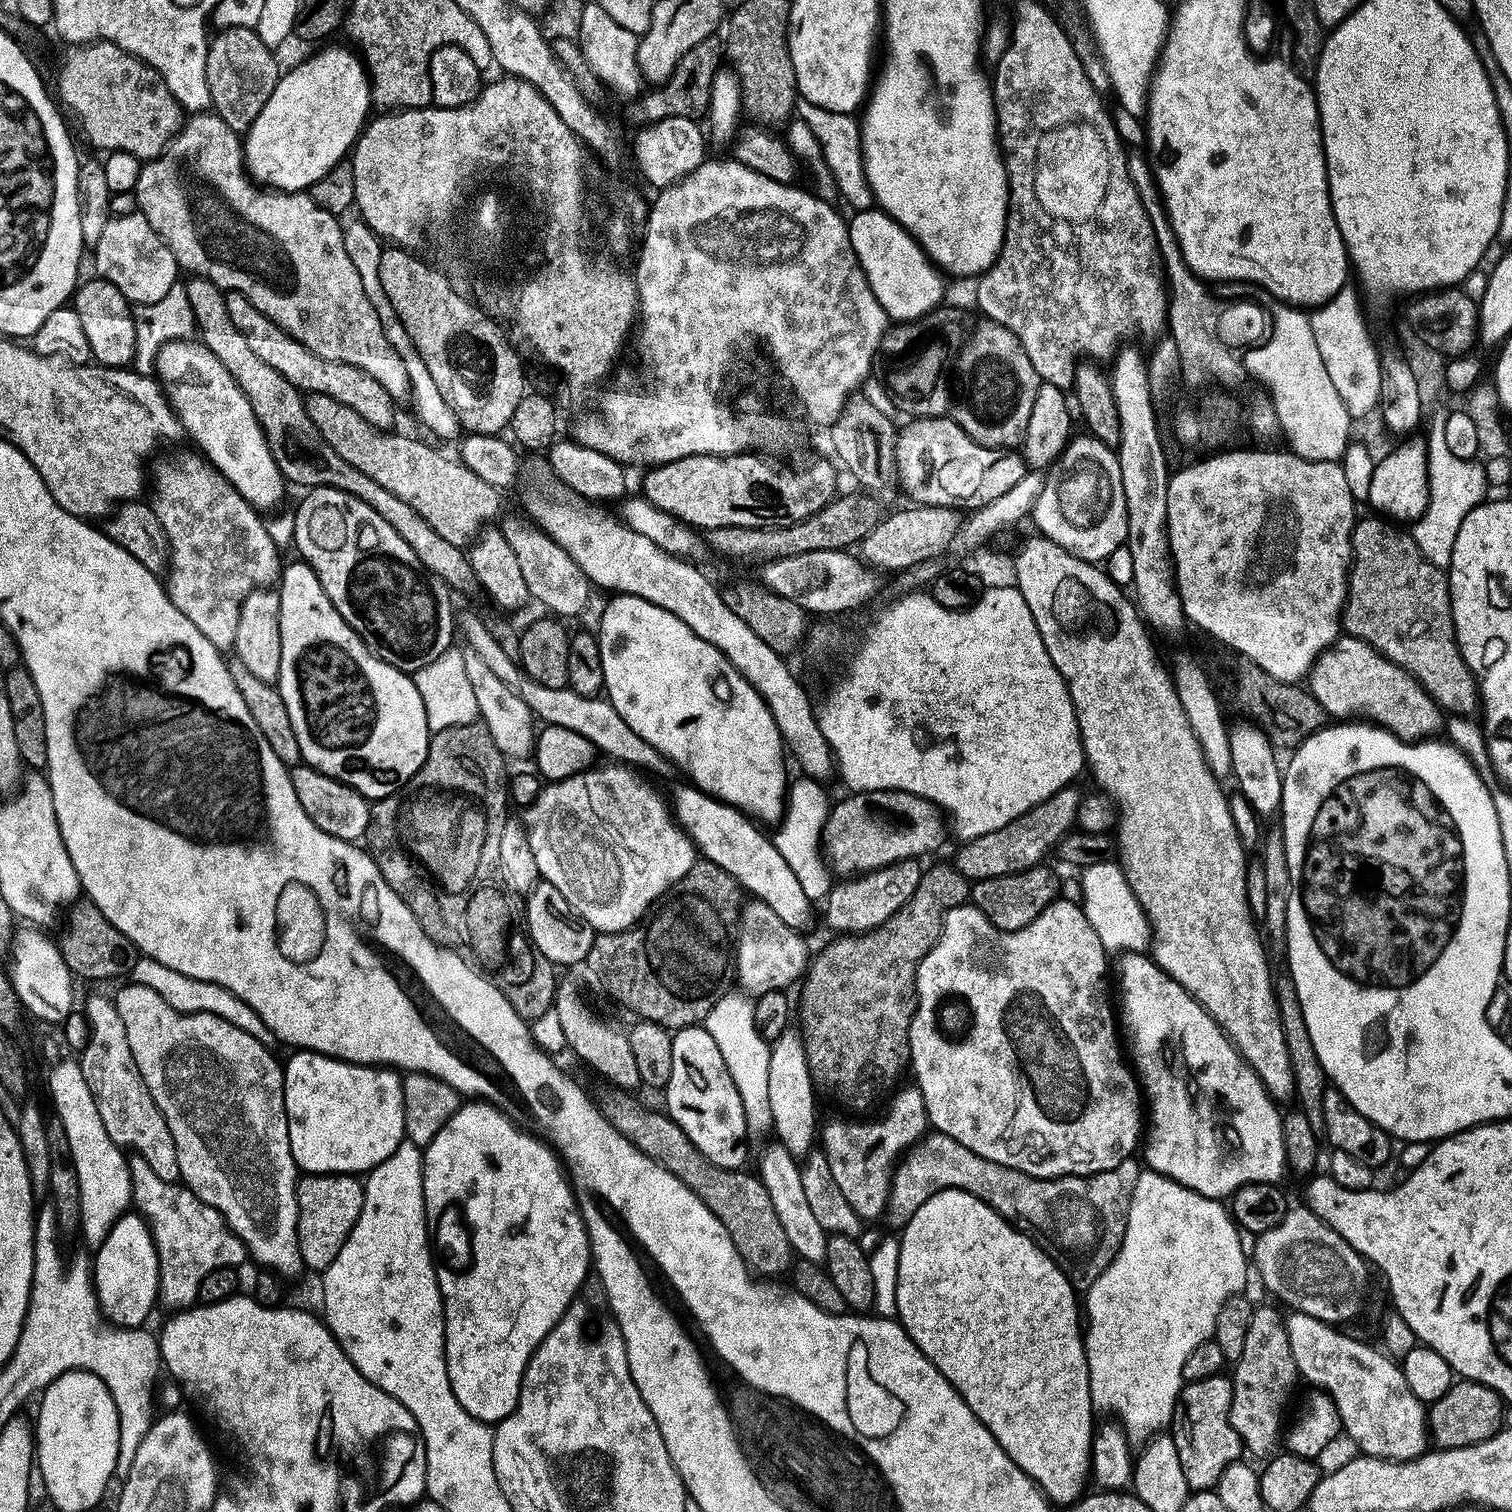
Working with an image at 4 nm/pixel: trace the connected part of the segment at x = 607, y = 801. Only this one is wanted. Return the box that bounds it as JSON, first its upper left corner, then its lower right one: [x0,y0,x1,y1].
[522,766,698,934]

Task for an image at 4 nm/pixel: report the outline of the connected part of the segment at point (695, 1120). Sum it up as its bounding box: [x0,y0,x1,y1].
[664,1026,750,1170]

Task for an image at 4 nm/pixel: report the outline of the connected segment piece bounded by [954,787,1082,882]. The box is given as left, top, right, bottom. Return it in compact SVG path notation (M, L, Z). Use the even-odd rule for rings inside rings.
M1066 787L1051 796L1049 800L1039 804L1037 808L1029 808L1026 815L1007 824L1000 832L991 832L977 840L969 840L964 849L954 859L954 866L970 882L1017 876L1028 872L1031 868L1043 865L1050 851L1064 836L1073 831L1081 804L1081 793L1072 792Z

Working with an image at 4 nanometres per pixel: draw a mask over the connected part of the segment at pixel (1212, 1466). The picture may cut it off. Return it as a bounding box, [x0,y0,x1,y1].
[1170,1374,1246,1493]

